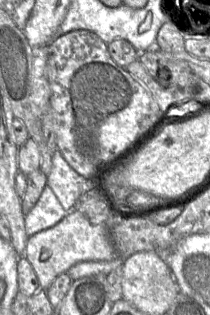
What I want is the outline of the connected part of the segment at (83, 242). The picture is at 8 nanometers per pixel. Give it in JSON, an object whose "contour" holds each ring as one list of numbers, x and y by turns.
{"contour":[[69,212,58,224,28,237,23,256,32,266,40,288,46,290,53,281,79,262,111,261,118,257,106,225,94,225,81,212]]}

